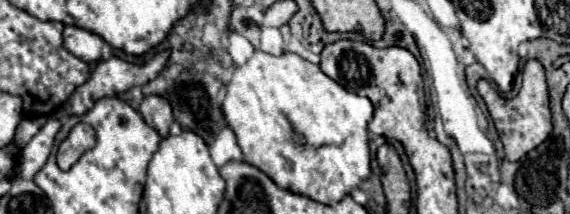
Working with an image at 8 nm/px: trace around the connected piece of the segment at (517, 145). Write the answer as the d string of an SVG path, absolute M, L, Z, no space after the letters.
M528 60L524 66L524 84L520 88L520 94L512 100L504 100L496 92L492 92L492 86L486 80L478 82L478 94L488 106L488 112L494 120L494 126L500 134L500 140L504 144L506 158L510 162L518 162L524 158L530 150L540 146L552 132L552 122L550 122L550 108L548 108L548 88L546 88L546 78L544 78L544 68L538 60Z

